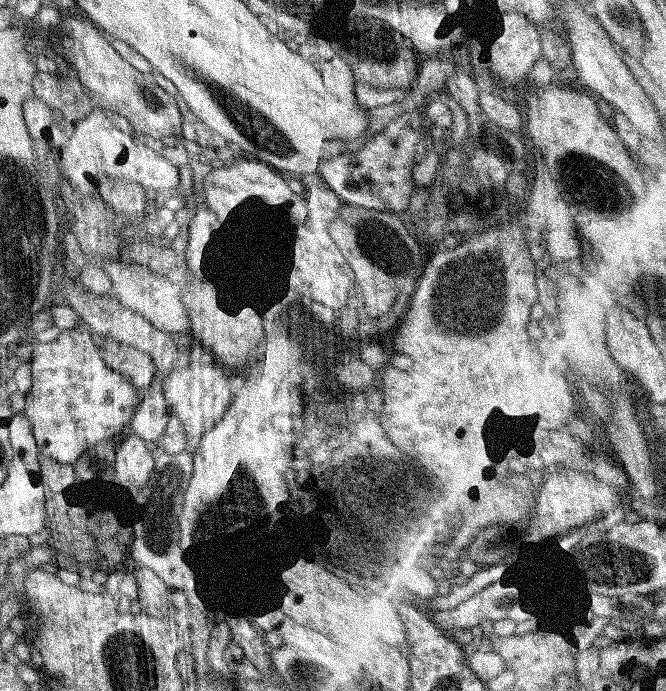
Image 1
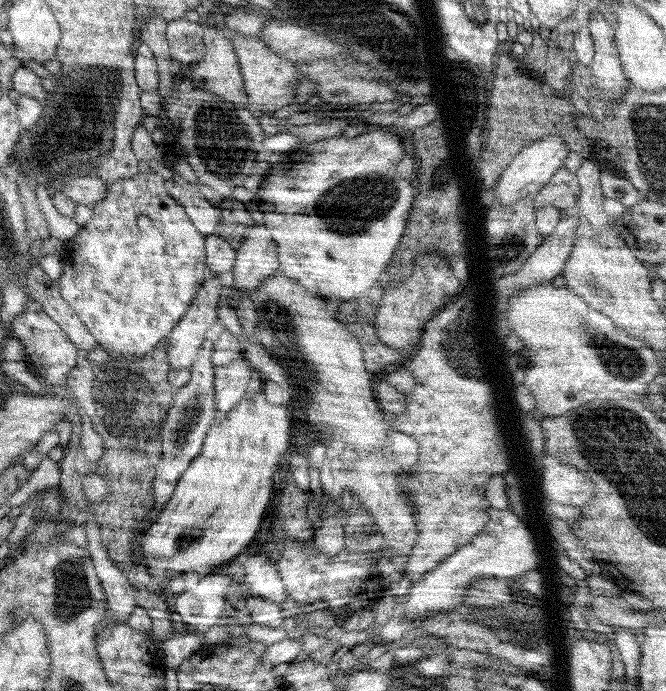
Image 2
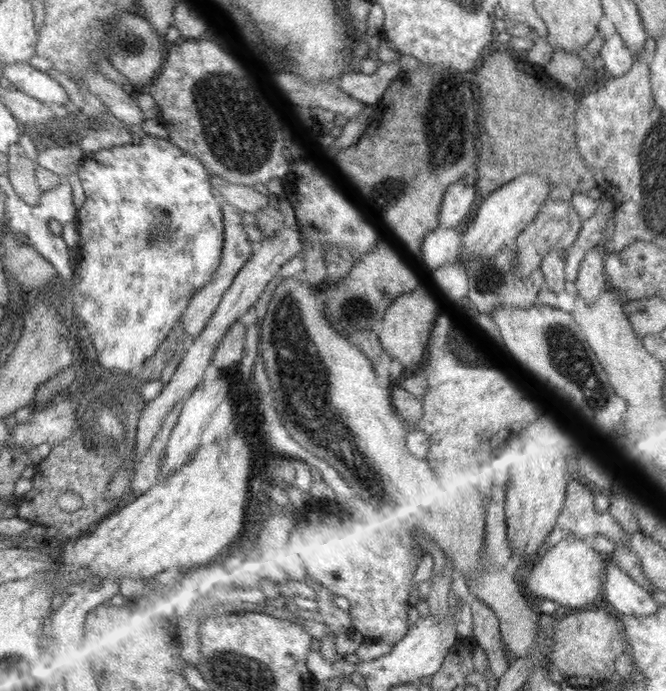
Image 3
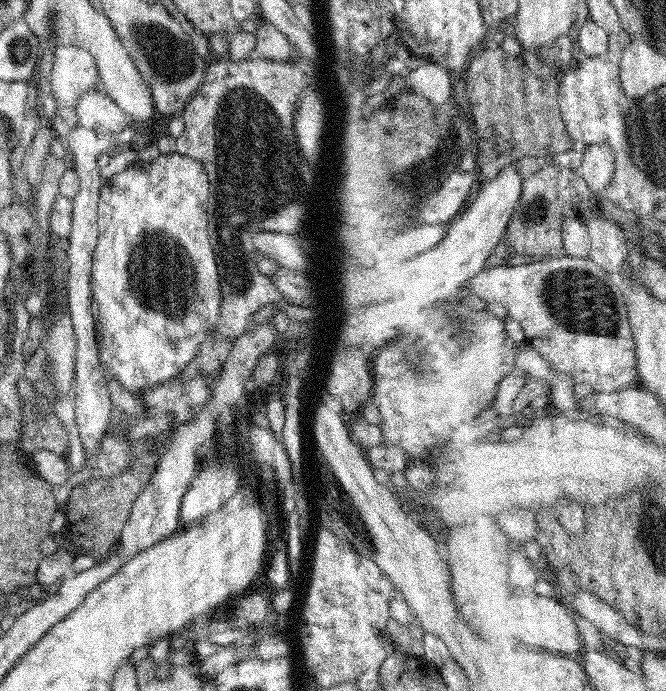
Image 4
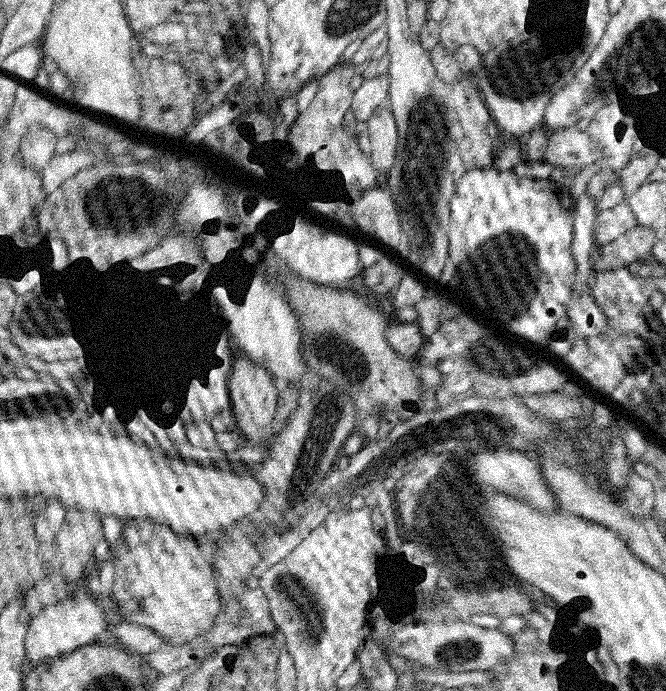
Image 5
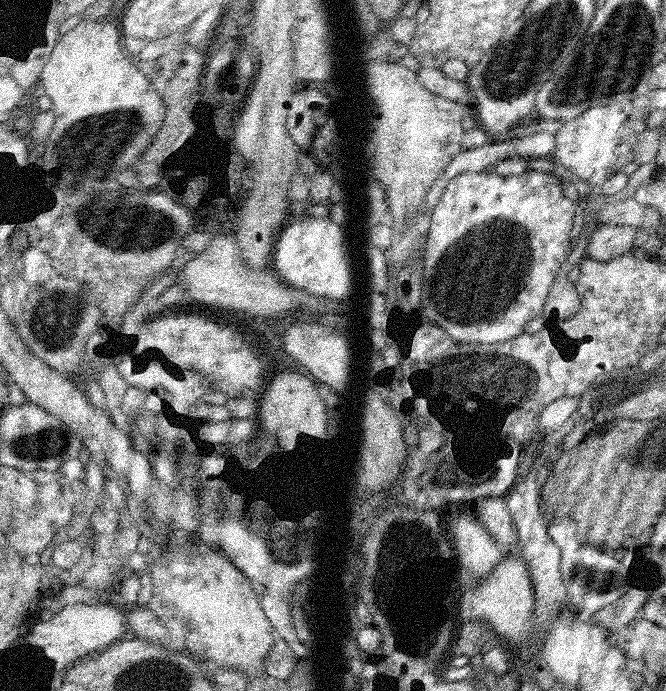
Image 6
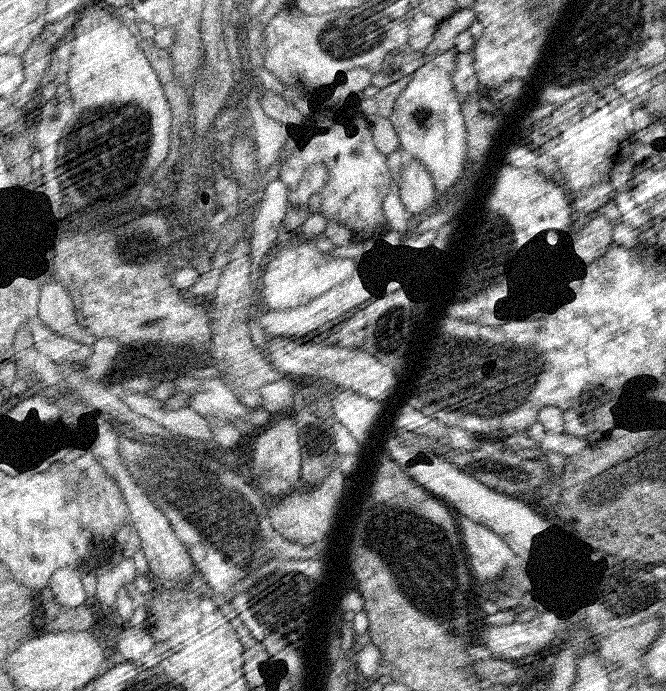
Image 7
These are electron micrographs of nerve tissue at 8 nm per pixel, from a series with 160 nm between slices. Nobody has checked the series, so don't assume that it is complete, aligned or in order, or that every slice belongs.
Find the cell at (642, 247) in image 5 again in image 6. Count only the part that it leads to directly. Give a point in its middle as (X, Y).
(609, 241)

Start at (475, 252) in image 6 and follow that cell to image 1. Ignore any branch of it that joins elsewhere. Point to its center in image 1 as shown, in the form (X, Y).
(75, 404)

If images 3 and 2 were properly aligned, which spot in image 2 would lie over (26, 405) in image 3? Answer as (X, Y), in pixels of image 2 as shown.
(50, 385)

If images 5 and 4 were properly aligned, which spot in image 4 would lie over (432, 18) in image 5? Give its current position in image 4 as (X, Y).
(255, 25)

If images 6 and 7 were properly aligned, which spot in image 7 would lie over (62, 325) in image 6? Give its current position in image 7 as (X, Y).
(71, 339)

